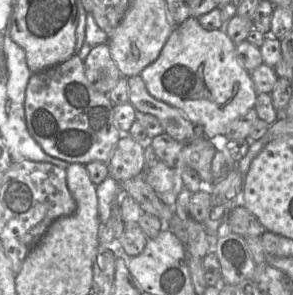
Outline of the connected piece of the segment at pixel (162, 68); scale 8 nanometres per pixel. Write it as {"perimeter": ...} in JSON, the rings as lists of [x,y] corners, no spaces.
{"perimeter":[[[188,17],[176,25],[159,57],[140,73],[148,92],[179,110],[192,122],[202,127],[205,137],[224,138],[229,124],[244,116],[255,106],[258,93],[254,88],[250,73],[240,64],[236,45],[225,29],[204,29],[198,19]]]}

